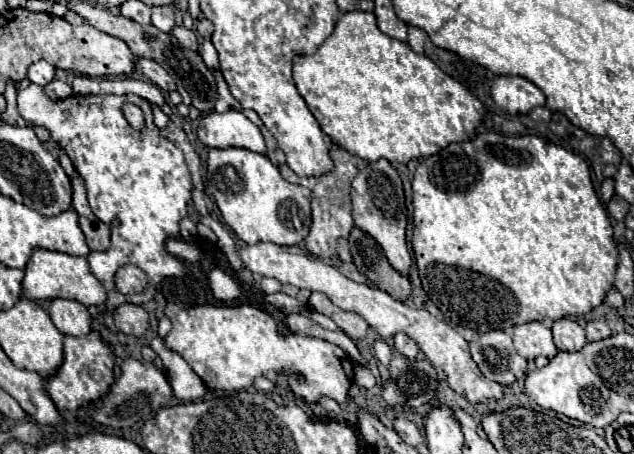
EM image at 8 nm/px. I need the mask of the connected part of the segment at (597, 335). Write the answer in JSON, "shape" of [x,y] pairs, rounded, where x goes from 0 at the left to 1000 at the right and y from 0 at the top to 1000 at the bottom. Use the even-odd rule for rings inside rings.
{"shape":[[[931,705],[927,714],[924,714],[924,744],[931,749],[931,753],[937,753],[937,749],[950,749],[950,744],[959,744],[965,731],[962,731],[962,722],[956,718],[956,709],[946,709],[946,705]]]}

